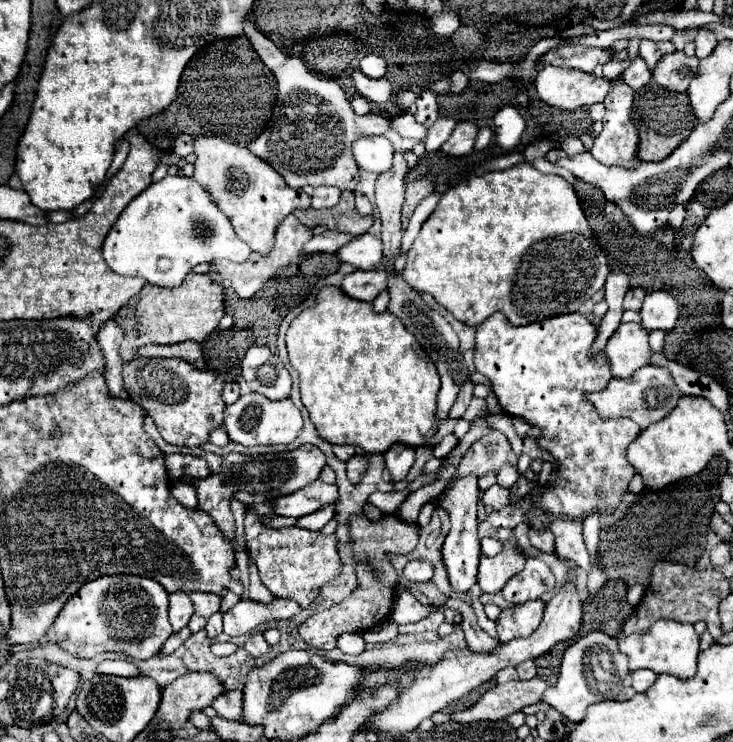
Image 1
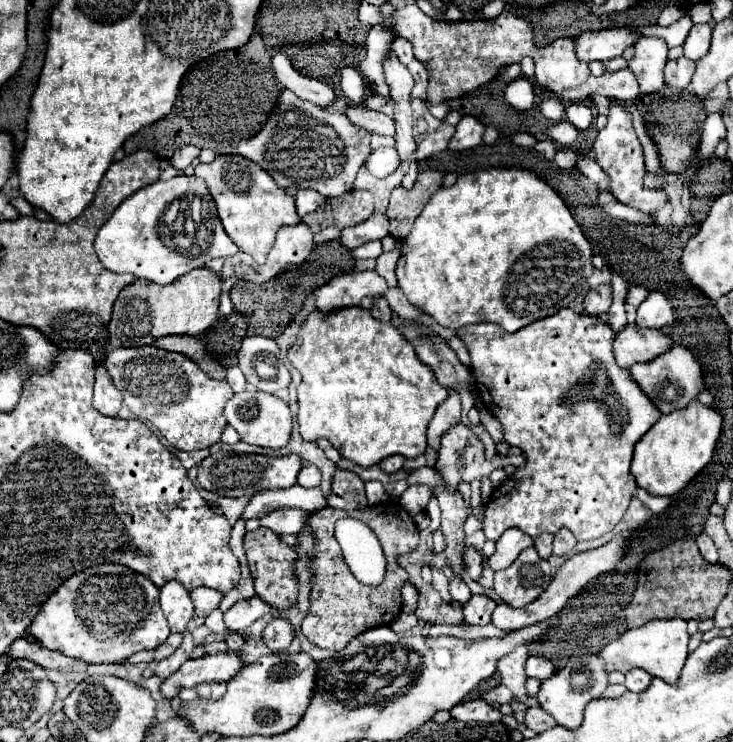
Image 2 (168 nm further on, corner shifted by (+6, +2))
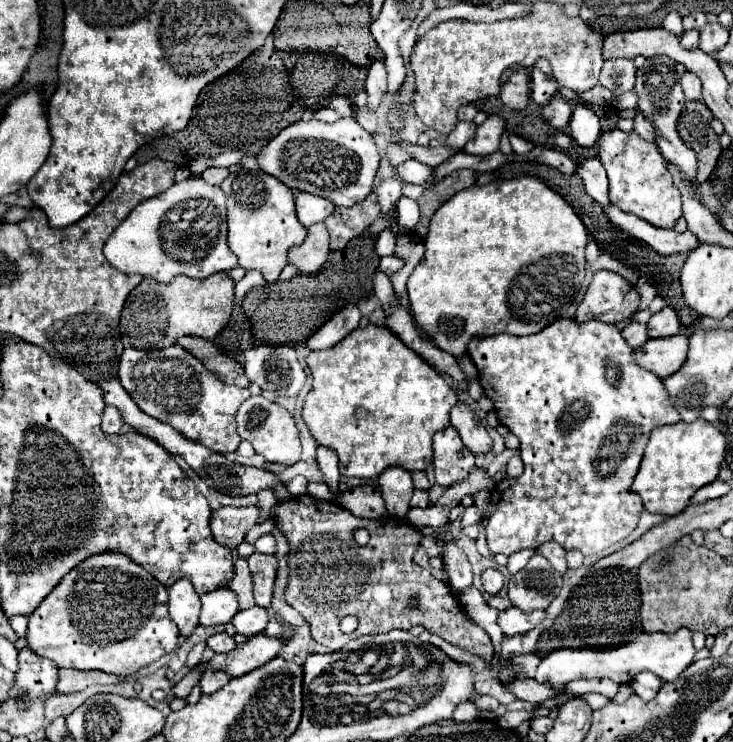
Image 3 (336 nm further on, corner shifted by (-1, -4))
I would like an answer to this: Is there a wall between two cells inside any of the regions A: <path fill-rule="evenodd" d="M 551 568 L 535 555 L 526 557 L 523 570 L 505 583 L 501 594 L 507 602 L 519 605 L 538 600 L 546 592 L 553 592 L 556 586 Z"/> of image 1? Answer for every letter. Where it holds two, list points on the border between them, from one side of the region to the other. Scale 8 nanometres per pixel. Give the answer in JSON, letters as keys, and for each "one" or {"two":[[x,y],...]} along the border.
{"A":"one"}

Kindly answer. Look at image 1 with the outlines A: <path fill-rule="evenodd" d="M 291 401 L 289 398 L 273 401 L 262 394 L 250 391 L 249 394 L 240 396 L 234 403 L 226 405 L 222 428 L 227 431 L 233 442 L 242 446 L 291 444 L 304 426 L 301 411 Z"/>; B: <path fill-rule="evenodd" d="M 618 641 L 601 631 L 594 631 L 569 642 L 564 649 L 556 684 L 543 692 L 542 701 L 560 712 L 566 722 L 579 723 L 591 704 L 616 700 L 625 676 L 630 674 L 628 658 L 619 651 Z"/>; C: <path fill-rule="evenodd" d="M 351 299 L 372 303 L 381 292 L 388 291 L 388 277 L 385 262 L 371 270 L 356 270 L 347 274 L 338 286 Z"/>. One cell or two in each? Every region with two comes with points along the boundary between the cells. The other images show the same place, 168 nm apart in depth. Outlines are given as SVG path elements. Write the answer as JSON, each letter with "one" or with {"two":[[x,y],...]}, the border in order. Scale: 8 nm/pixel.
{"A":"one","B":"one","C":"one"}

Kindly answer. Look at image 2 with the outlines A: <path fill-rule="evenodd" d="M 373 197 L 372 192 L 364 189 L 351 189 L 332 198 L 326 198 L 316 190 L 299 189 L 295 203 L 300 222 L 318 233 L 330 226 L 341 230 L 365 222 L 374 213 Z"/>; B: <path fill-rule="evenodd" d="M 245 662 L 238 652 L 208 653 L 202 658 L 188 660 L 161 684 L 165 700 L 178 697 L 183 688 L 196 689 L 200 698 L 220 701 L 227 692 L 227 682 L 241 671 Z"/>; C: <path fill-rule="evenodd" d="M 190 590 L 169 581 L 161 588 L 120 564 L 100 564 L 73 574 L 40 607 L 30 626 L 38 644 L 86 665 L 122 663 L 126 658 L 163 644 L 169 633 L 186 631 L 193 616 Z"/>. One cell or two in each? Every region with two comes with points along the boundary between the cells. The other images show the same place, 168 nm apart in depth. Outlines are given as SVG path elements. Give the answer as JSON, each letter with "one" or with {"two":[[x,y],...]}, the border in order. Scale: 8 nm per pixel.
{"A":{"two":[[326,198],[312,211],[300,217]]},"B":{"two":[[226,682],[210,681],[200,684],[195,688]]},"C":{"two":[[160,588],[158,602],[170,632]]}}

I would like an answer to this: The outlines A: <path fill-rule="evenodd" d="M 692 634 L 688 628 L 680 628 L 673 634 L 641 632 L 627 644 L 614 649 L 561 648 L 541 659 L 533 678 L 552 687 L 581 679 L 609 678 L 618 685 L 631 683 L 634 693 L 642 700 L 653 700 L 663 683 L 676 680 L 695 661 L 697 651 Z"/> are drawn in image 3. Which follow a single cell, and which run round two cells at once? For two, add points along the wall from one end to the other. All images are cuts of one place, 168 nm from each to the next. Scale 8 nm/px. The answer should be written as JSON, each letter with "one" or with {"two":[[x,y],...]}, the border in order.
{"A":{"two":[[663,682],[653,672],[642,670],[631,680],[631,683]]}}

